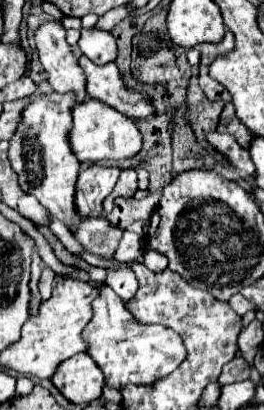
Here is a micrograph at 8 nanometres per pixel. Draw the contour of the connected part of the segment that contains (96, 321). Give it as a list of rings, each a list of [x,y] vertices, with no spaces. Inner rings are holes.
[[[96,283],[98,297],[92,301],[94,315],[82,331],[82,339],[88,343],[88,355],[104,373],[106,385],[122,389],[128,383],[150,385],[170,375],[186,357],[180,335],[164,325],[136,323],[134,315],[124,307],[124,301],[106,285]]]

